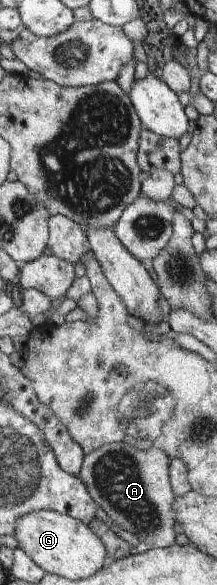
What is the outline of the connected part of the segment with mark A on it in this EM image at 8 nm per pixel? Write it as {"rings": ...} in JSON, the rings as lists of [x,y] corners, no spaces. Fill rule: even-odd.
{"rings":[[[114,442],[84,456],[80,479],[88,487],[97,506],[118,526],[137,534],[140,542],[153,547],[175,544],[175,492],[171,485],[171,459],[163,449],[138,448],[134,444]]]}

